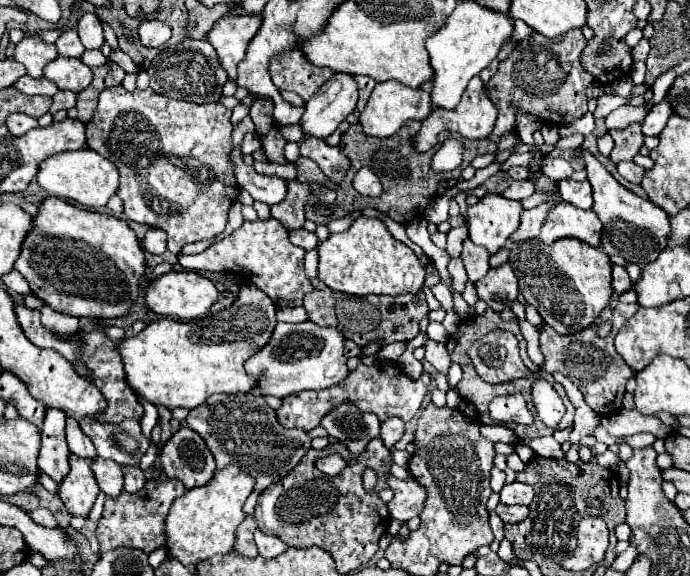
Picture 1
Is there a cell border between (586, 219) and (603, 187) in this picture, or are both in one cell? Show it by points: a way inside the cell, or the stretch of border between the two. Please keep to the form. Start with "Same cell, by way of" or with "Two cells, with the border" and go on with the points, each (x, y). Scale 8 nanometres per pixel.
Two cells, with the border (592, 209), (596, 213), (596, 216), (598, 216), (599, 221), (602, 223), (603, 226), (599, 247)

